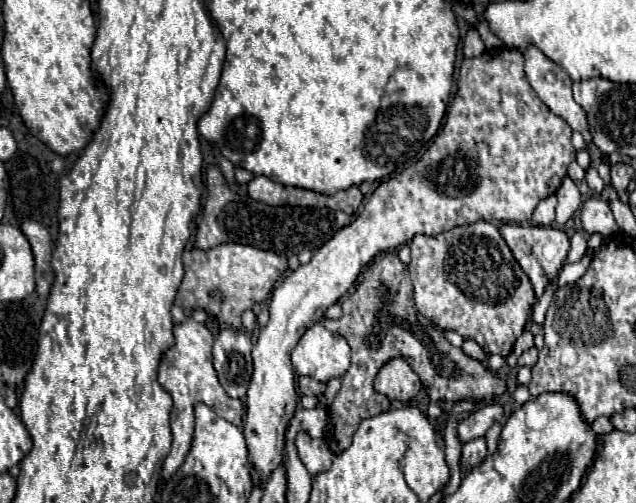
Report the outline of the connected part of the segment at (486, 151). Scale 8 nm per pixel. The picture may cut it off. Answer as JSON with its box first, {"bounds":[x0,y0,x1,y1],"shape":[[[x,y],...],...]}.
{"bounds":[243,48,575,482],"shape":[[[495,48],[495,50],[487,50],[483,52],[481,56],[477,58],[471,58],[471,60],[463,60],[461,64],[461,70],[459,70],[459,80],[457,80],[457,94],[453,98],[453,104],[447,112],[447,118],[445,118],[445,124],[443,128],[439,130],[439,134],[433,138],[431,146],[427,148],[427,152],[421,156],[419,162],[415,162],[413,166],[409,166],[407,170],[403,170],[401,174],[389,178],[387,182],[381,182],[377,186],[377,190],[371,194],[371,198],[367,200],[363,212],[345,228],[341,228],[329,242],[325,242],[325,246],[321,246],[321,250],[317,250],[317,254],[307,262],[307,264],[301,264],[297,270],[293,270],[275,290],[273,290],[273,296],[271,296],[271,302],[269,302],[269,322],[265,328],[261,328],[259,332],[259,338],[257,338],[257,344],[253,348],[253,378],[251,378],[251,384],[249,384],[249,392],[247,392],[247,416],[245,416],[245,424],[243,424],[243,434],[245,434],[245,440],[247,440],[247,446],[249,446],[249,454],[251,454],[251,466],[253,466],[253,482],[267,482],[267,478],[271,476],[271,472],[283,462],[283,454],[285,454],[285,430],[287,430],[287,424],[295,412],[295,406],[297,406],[297,398],[299,398],[299,392],[297,392],[297,384],[295,384],[295,372],[293,372],[293,366],[291,366],[291,350],[295,348],[297,340],[305,334],[307,328],[311,328],[315,322],[319,322],[323,316],[325,316],[325,310],[335,304],[339,298],[343,298],[347,294],[347,290],[353,286],[353,282],[357,280],[361,268],[365,264],[369,264],[373,260],[375,254],[379,254],[381,250],[389,250],[389,248],[399,248],[401,244],[409,244],[413,240],[413,236],[417,234],[425,234],[425,236],[437,236],[445,230],[451,230],[455,226],[465,226],[465,224],[473,224],[473,222],[479,222],[479,220],[487,220],[487,222],[493,222],[493,224],[499,224],[499,222],[515,222],[515,224],[527,224],[533,216],[533,210],[535,206],[557,192],[557,188],[561,186],[565,174],[567,174],[567,168],[569,164],[575,160],[575,148],[571,144],[571,134],[573,130],[567,126],[567,122],[559,116],[555,116],[543,102],[541,98],[535,94],[535,90],[531,88],[531,84],[527,82],[525,78],[525,70],[523,70],[523,54],[519,50],[511,50],[511,48]]]}

